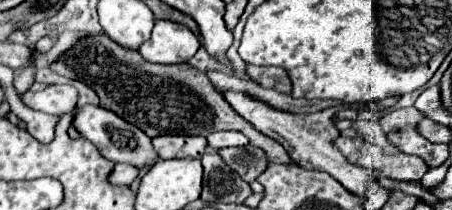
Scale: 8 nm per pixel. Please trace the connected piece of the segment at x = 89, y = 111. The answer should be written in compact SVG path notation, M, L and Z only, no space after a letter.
M101 106L79 108L75 114L75 120L73 120L73 126L79 130L79 134L83 138L87 138L91 144L97 146L97 150L101 152L103 158L107 158L111 162L125 162L125 164L131 164L141 170L145 166L153 166L161 160L151 144L151 138L145 132L137 130L133 124L125 122L123 118L119 118L117 114L113 114Z

